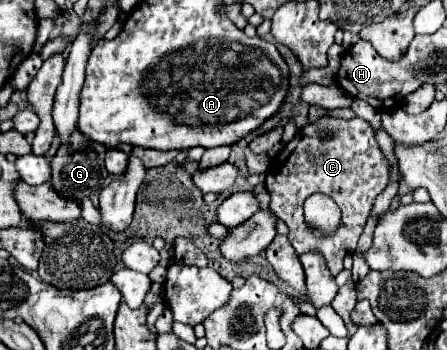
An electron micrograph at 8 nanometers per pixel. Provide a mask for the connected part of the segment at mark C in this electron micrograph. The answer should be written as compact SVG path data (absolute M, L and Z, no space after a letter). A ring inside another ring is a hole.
M324 115L318 121L302 127L296 133L296 137L270 161L264 185L272 197L270 211L278 219L282 219L290 229L288 239L296 255L308 251L322 253L330 273L336 277L342 271L344 257L354 253L358 237L368 221L372 203L388 185L388 175L390 175L390 165L384 159L374 139L370 123L366 123L364 119L346 121ZM322 133L332 133L332 135L322 139ZM318 191L330 195L336 201L336 205L342 207L342 225L330 237L322 237L310 231L302 219L302 203L312 193Z

